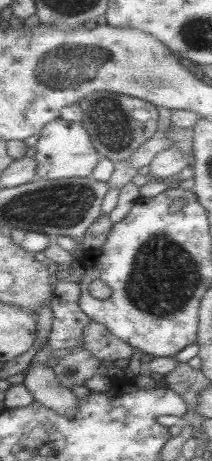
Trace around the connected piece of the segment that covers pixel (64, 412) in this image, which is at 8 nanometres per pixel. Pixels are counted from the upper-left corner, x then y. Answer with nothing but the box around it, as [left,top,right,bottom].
[21,344,79,420]

